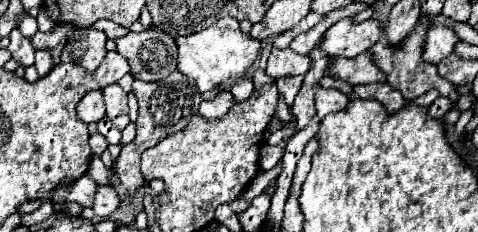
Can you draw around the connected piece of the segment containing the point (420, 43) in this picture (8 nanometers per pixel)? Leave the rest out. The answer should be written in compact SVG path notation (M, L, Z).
M416 24L414 32L408 34L408 38L404 38L398 46L390 46L390 42L386 42L386 38L382 38L372 52L372 56L376 58L378 66L388 74L388 84L394 86L396 90L402 92L402 96L406 100L414 100L422 94L426 94L428 90L436 88L442 96L446 96L452 102L457 102L460 98L456 86L452 86L448 80L440 78L438 74L438 66L436 64L430 64L430 62L424 62L422 58L422 52L424 52L424 38L426 38L426 32L428 32L430 24Z

